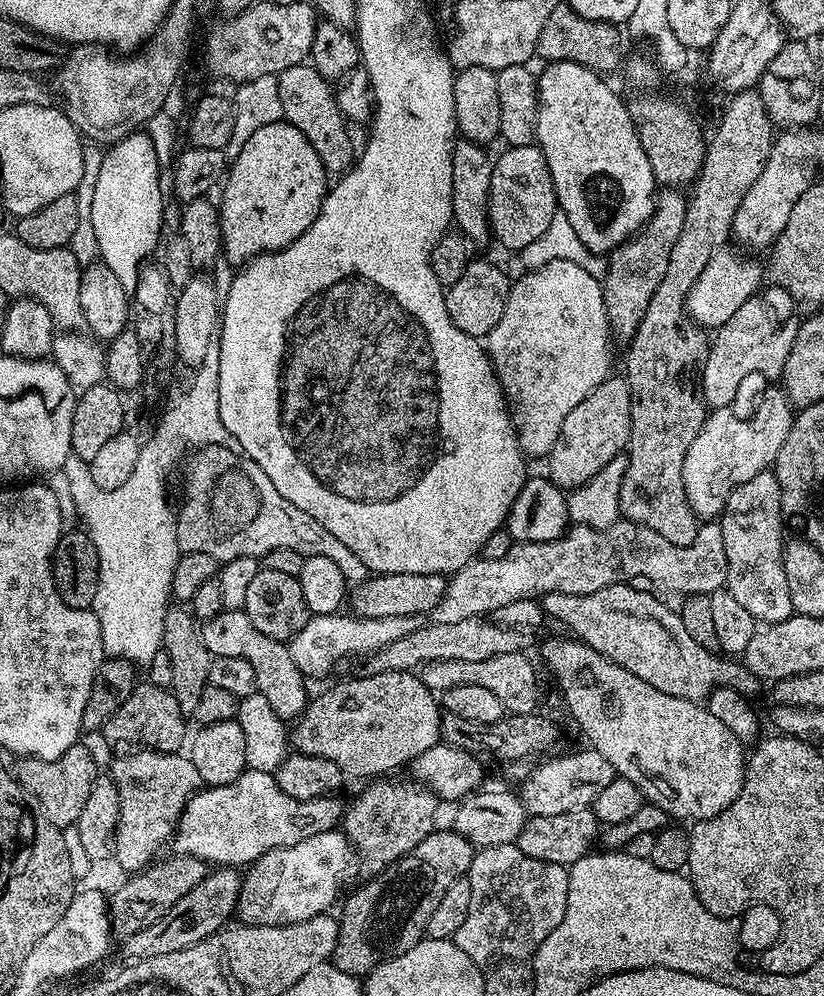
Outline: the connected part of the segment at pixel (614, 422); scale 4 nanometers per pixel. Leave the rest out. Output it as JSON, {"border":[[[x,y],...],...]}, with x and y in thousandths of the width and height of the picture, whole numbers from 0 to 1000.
{"border":[[[739,377],[725,390],[716,392],[711,400],[706,400],[692,416],[687,416],[687,424],[682,424],[682,432],[677,435],[677,444],[672,444],[672,452],[667,452],[663,459],[663,477],[676,490],[695,492],[706,489],[742,461],[761,451],[767,431],[767,397],[761,381],[748,377]]]}

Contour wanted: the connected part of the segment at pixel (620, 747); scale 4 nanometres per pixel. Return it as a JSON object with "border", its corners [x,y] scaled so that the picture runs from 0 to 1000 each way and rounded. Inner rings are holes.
{"border":[[[675,639],[663,644],[655,651],[655,659],[670,674],[695,725],[709,734],[714,742],[710,744],[745,769],[751,782],[769,785],[782,796],[783,804],[797,807],[812,821],[822,819],[825,823],[843,825],[876,817],[876,813],[898,799],[903,788],[904,748],[891,741],[888,734],[871,725],[853,706],[803,697],[803,693],[794,693],[789,685],[779,685],[774,677],[765,677],[765,673],[726,657],[726,653],[714,647],[698,641],[688,642]]]}

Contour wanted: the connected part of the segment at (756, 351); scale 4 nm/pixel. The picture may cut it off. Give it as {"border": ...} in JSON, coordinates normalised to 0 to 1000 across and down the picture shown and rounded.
{"border":[[[922,299],[900,303],[896,311],[875,329],[868,330],[859,347],[859,358],[852,376],[850,392],[854,395],[854,405],[860,411],[881,410],[892,407],[898,389],[911,378],[928,378],[932,384],[942,384],[950,379],[954,359],[959,347],[964,347],[967,326],[947,325],[937,322],[930,306]]]}

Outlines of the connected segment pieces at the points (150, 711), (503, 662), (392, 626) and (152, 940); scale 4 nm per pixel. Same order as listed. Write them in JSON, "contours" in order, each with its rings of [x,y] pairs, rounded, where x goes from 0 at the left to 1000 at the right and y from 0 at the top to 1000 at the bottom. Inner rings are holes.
{"contours":[[[[183,685],[166,686],[165,692],[138,713],[138,717],[125,729],[124,740],[131,747],[160,747],[165,753],[211,755],[223,743],[226,720],[216,701],[208,691],[194,691]]],[[[620,655],[600,661],[590,661],[585,665],[556,665],[555,663],[528,663],[525,667],[516,667],[508,672],[511,685],[524,695],[540,695],[546,689],[574,687],[596,693],[603,701],[609,701],[613,712],[629,719],[640,719],[652,714],[650,706],[655,703],[655,695],[650,692],[650,675],[640,663],[636,655]]],[[[427,616],[417,617],[379,618],[371,629],[367,629],[367,633],[362,633],[362,637],[357,637],[354,642],[348,644],[352,661],[357,661],[357,669],[362,669],[365,679],[393,679],[411,663],[417,663],[421,659],[445,661],[453,655],[473,649],[473,645],[483,645],[488,637],[498,637],[512,626],[511,619],[507,618],[444,620]]],[[[267,869],[254,874],[252,881],[240,886],[240,890],[235,890],[226,902],[211,906],[211,910],[206,910],[206,914],[197,918],[192,926],[182,926],[177,934],[167,934],[167,938],[154,941],[149,945],[152,958],[160,960],[155,962],[161,965],[192,962],[192,958],[211,958],[216,954],[226,954],[251,940],[268,935],[280,925],[277,923],[283,923],[292,883],[292,877],[282,869]]]]}

